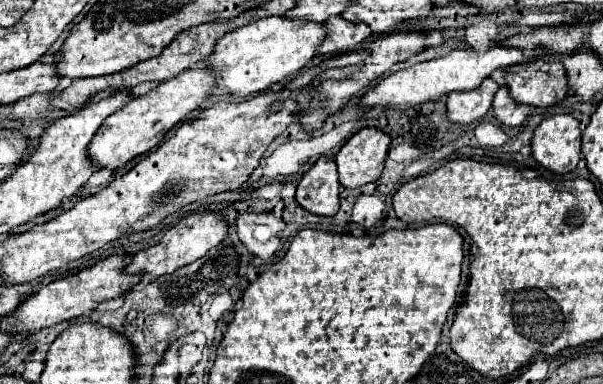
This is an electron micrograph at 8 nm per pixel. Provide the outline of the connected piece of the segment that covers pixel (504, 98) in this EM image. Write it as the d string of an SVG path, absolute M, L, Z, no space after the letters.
M502 86L502 88L496 92L496 96L494 96L492 114L496 116L498 122L516 128L516 126L522 126L522 122L524 122L526 116L530 114L530 106L516 102L516 100L510 96L508 88Z

